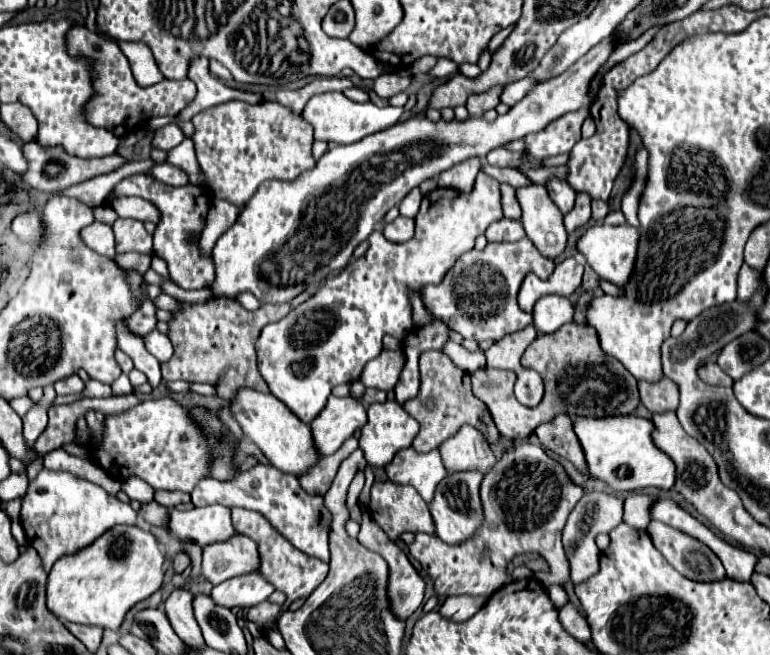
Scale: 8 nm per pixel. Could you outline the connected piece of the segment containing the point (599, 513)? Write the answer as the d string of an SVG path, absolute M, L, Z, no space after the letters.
M587 492L577 506L571 510L565 528L563 528L563 546L567 550L567 560L571 562L571 582L579 584L593 576L599 570L599 548L595 544L595 536L613 530L617 524L623 522L623 498L605 492Z

